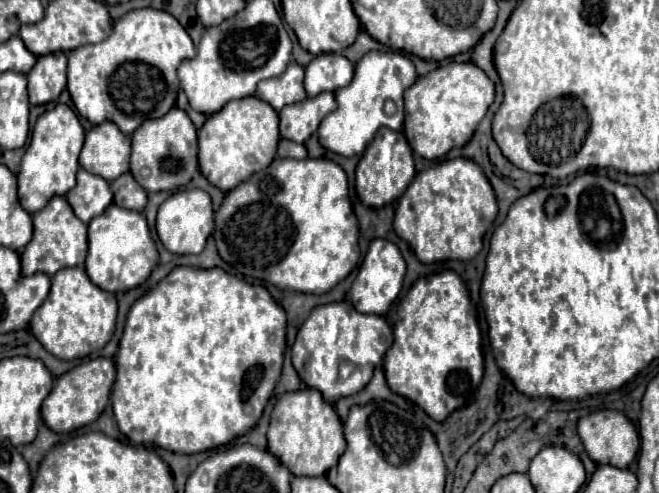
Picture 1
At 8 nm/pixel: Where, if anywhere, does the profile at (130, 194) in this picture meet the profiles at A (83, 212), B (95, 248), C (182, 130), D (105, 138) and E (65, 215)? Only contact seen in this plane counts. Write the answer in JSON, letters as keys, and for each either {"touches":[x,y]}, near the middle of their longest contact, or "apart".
{"A":{"touches":[111,191]},"B":{"touches":[126,207]},"C":{"touches":[138,182]},"D":{"touches":[119,176]},"E":"apart"}

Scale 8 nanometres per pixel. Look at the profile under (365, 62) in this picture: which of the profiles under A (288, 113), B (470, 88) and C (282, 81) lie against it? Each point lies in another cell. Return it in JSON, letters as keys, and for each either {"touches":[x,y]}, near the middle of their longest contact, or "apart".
{"A":{"touches":[330,113]},"B":{"touches":[403,102]},"C":"apart"}

